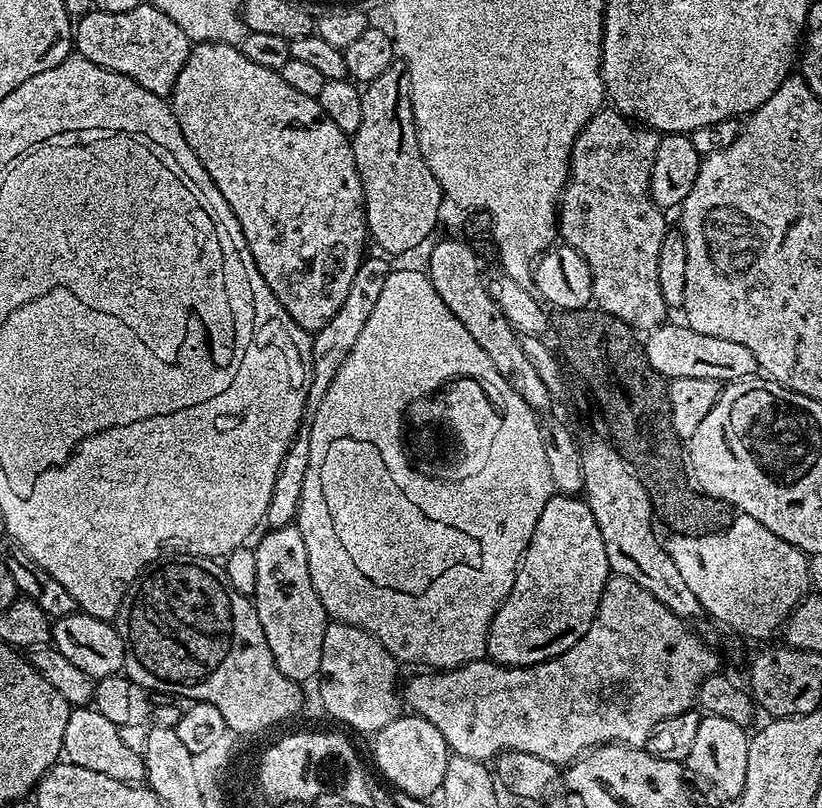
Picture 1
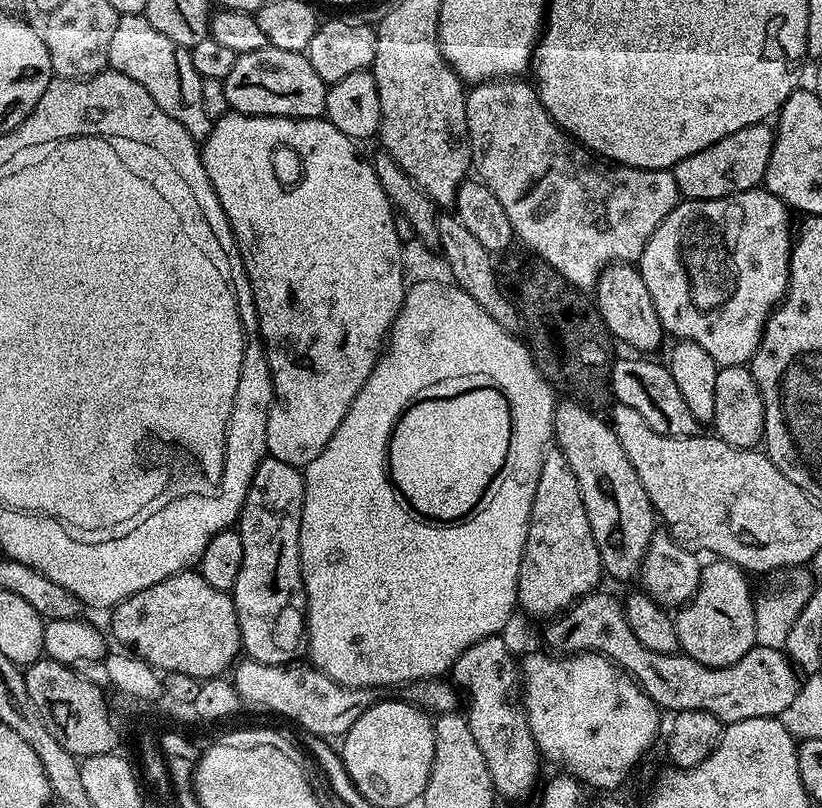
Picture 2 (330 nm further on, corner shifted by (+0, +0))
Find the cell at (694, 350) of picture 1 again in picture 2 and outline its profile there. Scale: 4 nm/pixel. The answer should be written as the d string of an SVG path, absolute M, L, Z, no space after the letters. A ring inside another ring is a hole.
M631 263L612 264L602 270L596 280L594 303L610 335L619 343L621 340L622 343L637 348L640 351L637 353L652 354L659 346L660 339L665 339L666 333L654 310L650 290L646 290L646 282L642 282L639 271Z

